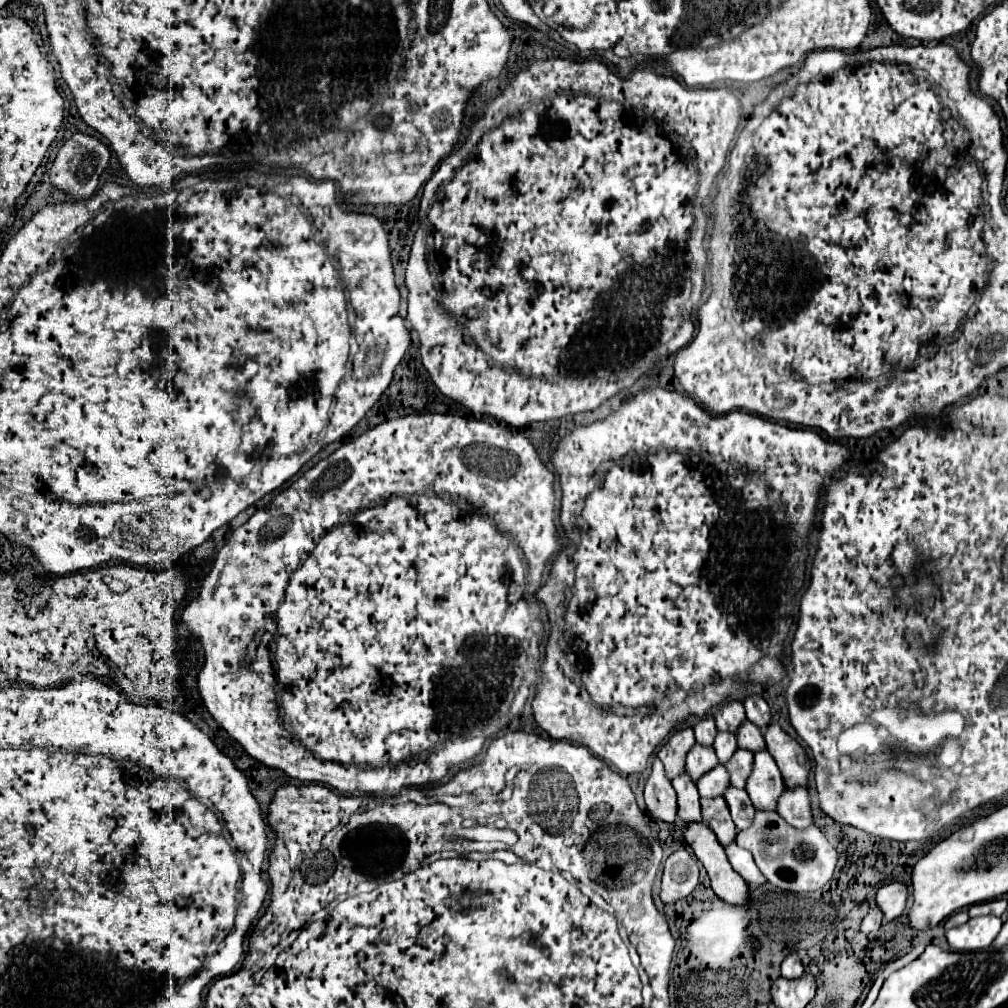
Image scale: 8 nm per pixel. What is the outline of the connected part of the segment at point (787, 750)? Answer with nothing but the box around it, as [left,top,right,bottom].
[764,723,810,789]

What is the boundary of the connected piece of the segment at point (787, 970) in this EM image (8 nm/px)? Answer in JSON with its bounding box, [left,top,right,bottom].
[782,953,804,979]

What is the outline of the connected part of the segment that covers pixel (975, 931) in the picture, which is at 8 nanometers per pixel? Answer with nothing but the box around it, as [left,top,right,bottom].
[946,915,1002,953]

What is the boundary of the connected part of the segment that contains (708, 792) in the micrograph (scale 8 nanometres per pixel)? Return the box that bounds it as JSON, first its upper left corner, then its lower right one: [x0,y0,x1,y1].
[698,765,730,797]

